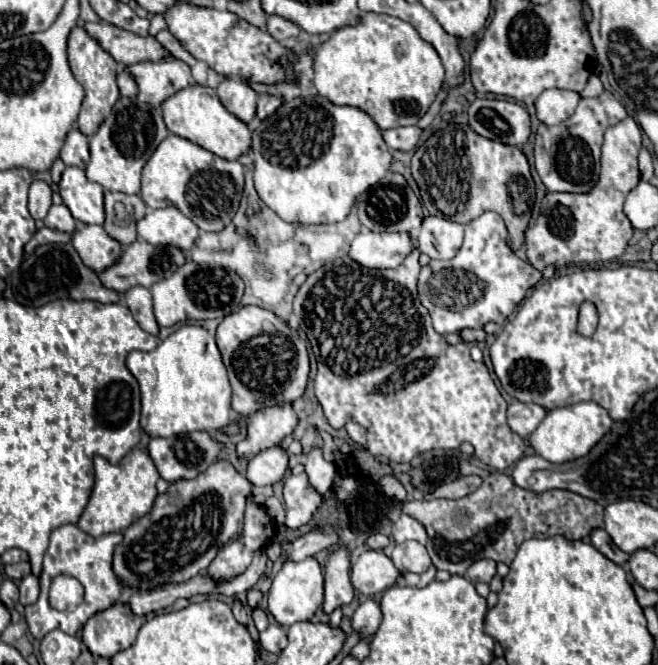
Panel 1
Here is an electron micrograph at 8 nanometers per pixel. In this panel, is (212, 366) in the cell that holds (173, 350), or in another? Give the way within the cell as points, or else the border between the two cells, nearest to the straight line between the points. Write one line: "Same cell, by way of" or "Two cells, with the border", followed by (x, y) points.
Same cell, by way of (193, 357)

